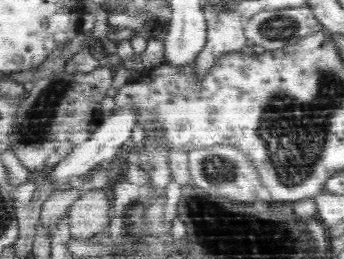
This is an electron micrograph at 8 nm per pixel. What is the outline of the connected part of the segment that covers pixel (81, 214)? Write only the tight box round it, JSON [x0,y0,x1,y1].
[68,189,111,240]

